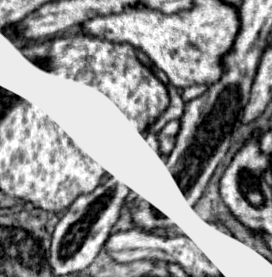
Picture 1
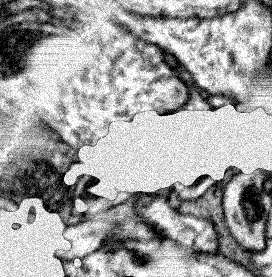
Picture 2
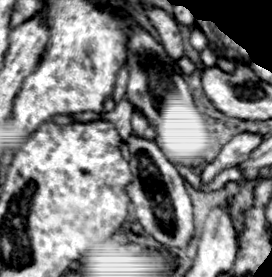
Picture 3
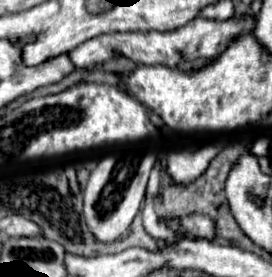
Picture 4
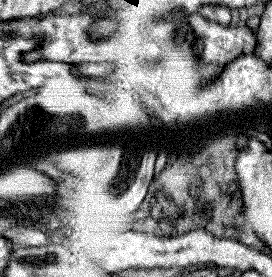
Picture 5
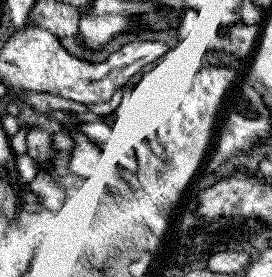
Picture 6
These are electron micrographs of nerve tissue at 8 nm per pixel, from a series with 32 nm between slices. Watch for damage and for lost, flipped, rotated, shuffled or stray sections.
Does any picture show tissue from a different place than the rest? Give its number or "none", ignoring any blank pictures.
none

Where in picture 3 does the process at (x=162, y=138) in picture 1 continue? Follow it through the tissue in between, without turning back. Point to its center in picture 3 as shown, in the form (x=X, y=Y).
(x=141, y=127)

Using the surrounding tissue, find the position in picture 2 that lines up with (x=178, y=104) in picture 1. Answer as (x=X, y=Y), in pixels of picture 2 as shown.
(x=199, y=105)

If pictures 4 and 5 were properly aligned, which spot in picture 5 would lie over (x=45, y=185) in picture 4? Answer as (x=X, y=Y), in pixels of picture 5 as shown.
(x=48, y=201)

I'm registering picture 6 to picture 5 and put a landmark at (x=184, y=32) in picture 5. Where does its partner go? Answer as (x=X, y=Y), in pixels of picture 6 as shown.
(x=102, y=20)

